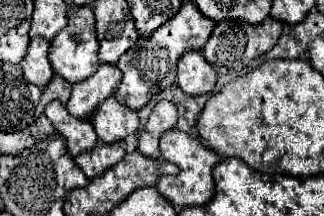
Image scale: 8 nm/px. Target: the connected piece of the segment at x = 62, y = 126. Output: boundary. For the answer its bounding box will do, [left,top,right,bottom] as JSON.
[45,101,97,157]

